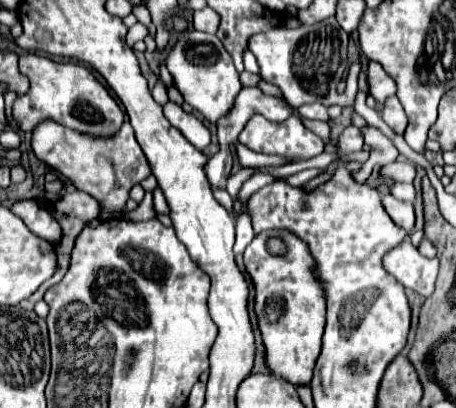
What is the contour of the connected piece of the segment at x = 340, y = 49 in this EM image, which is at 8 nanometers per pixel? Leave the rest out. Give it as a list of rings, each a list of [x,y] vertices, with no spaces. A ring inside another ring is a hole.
[[[334,17],[314,25],[302,25],[298,29],[276,27],[264,33],[256,33],[248,39],[248,47],[258,59],[262,79],[278,85],[286,101],[294,109],[298,109],[304,103],[316,103],[316,101],[320,101],[326,107],[352,105],[348,101],[348,95],[340,95],[336,91],[336,85],[340,83],[340,79],[348,69],[346,45],[348,45],[348,33],[338,25]]]

